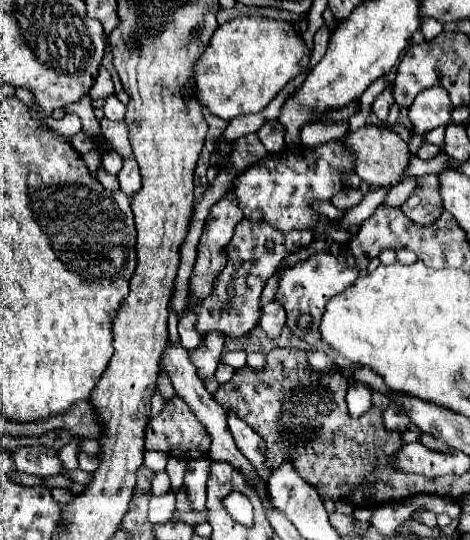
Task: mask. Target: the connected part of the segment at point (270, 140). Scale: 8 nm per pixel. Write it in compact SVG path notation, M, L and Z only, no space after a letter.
M268 120L258 130L258 138L262 140L268 152L278 152L280 148L284 148L284 134L286 128L278 120Z

